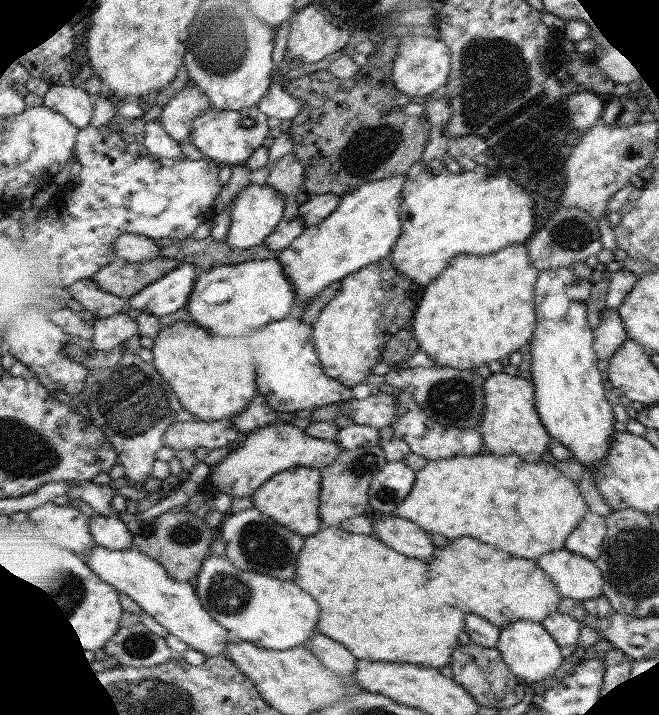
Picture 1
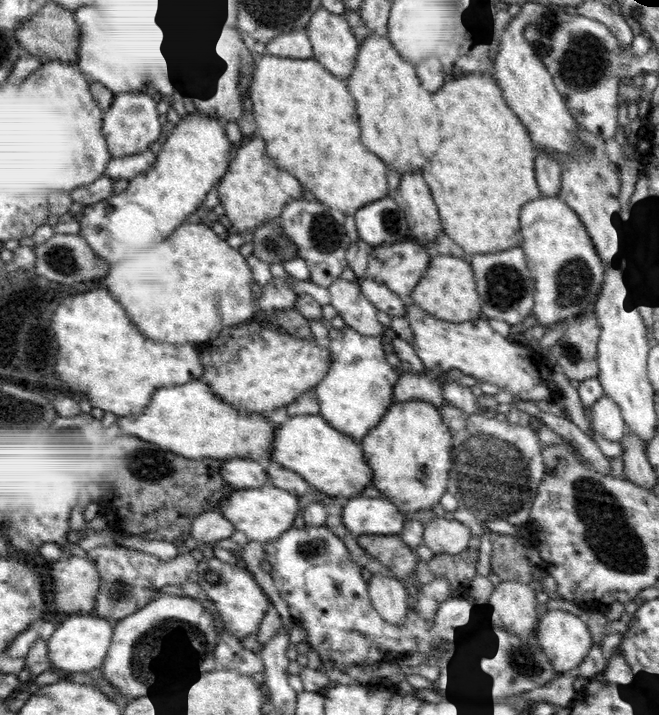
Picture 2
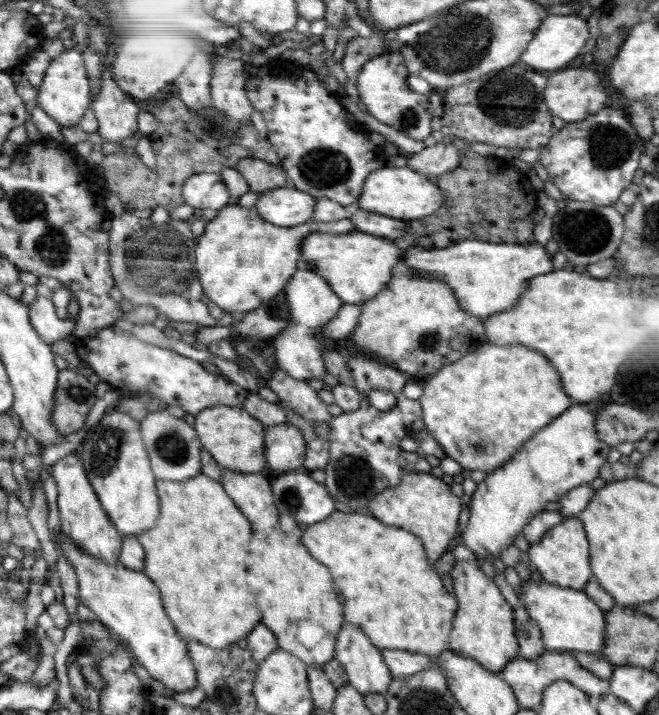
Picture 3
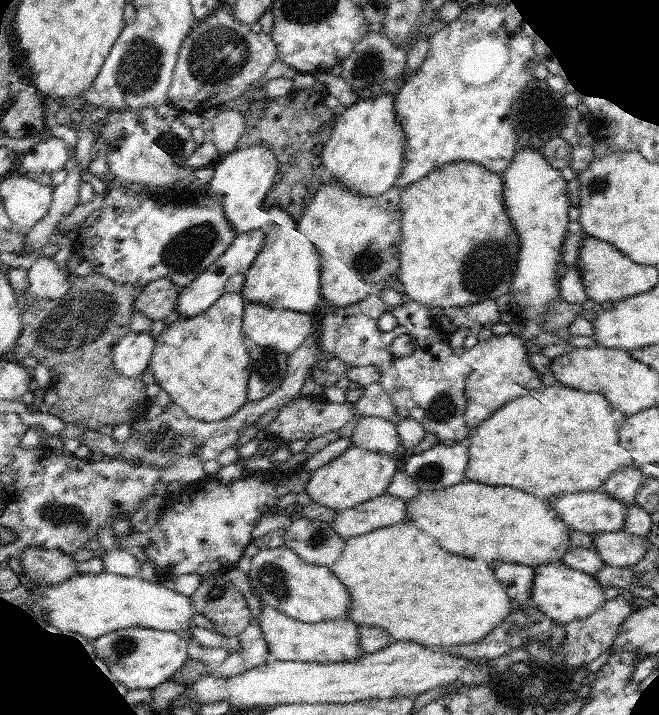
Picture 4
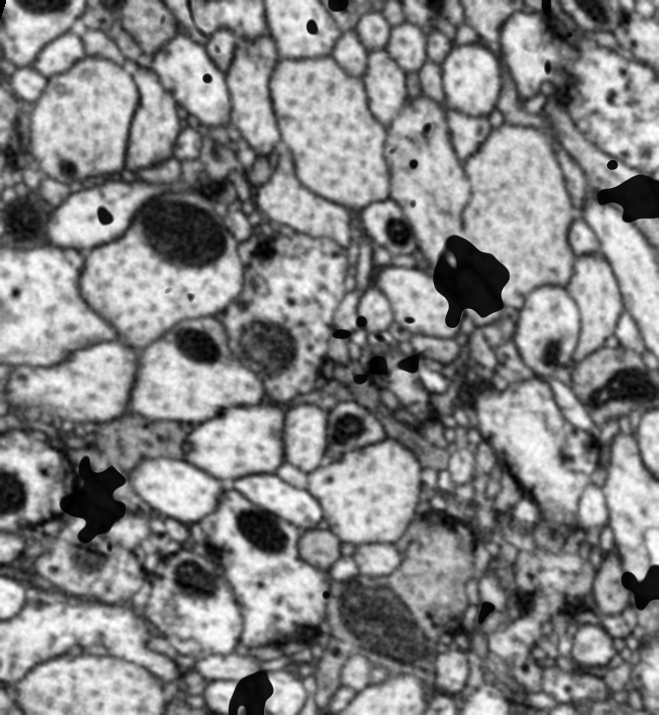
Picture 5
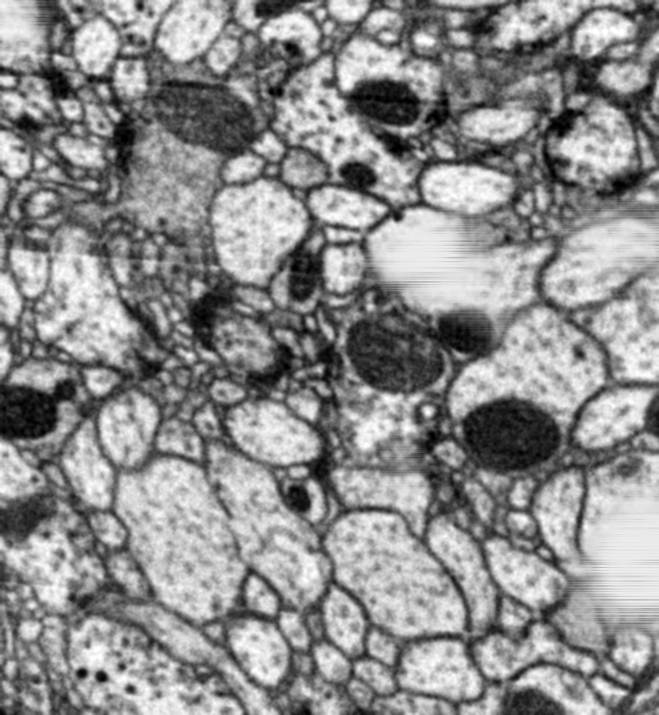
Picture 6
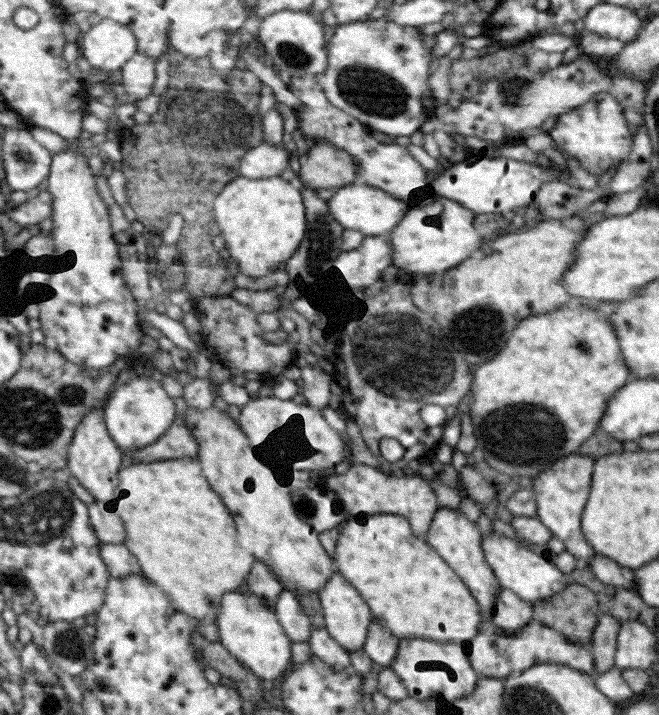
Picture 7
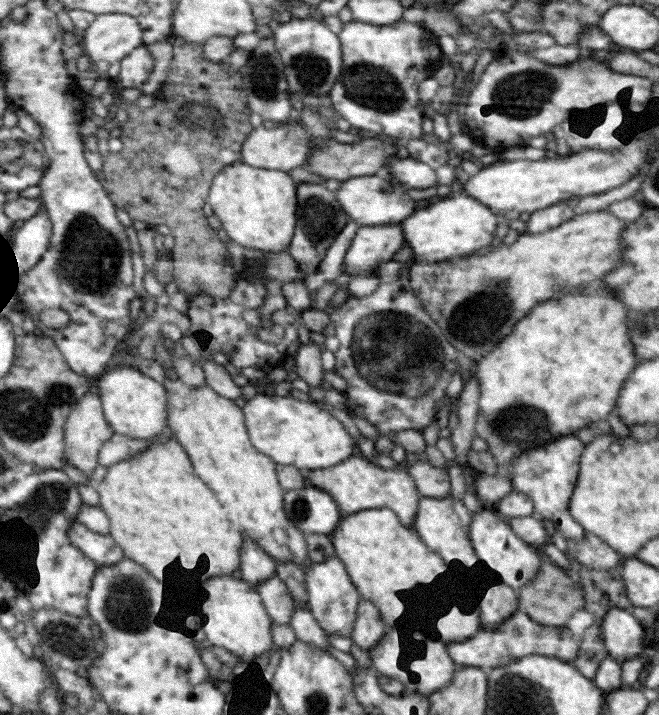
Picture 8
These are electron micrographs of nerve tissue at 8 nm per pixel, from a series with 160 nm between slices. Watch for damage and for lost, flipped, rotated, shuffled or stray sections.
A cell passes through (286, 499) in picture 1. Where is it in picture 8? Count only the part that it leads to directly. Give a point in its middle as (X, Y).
(298, 434)

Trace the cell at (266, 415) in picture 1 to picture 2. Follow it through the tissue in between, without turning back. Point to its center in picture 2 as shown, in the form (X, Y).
(413, 386)

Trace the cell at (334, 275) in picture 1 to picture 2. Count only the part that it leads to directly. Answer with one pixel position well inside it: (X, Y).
(187, 420)

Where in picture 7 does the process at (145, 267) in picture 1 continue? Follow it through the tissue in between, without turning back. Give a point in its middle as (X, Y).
(328, 167)

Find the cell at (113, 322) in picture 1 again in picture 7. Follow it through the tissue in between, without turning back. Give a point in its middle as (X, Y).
(269, 160)

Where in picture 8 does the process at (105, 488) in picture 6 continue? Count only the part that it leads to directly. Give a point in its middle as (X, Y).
(87, 431)

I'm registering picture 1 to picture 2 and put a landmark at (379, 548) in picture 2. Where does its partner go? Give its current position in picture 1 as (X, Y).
(156, 266)

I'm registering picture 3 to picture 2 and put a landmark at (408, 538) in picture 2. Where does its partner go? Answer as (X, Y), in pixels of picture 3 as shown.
(228, 189)

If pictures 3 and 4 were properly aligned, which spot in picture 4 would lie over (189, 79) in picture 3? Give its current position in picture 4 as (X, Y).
(30, 313)

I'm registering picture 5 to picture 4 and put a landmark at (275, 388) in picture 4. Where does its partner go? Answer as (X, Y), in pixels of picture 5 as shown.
(375, 408)

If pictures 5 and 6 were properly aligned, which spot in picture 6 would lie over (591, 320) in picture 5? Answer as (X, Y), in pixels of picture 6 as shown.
(88, 464)

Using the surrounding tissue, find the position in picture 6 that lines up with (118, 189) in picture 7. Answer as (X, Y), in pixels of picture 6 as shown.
(111, 185)

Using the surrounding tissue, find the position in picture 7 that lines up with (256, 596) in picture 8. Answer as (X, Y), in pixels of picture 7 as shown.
(263, 600)

